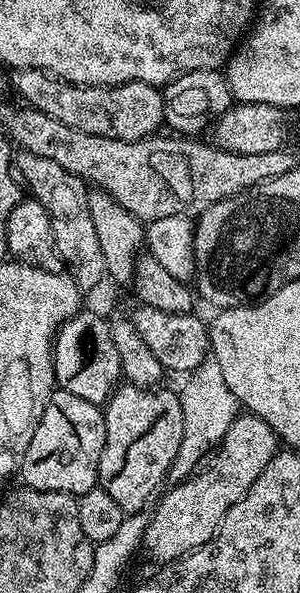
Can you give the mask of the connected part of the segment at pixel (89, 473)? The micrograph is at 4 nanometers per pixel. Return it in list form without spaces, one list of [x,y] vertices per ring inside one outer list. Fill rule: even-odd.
[[[54,390],[47,406],[43,410],[43,418],[39,418],[39,426],[35,426],[35,434],[31,438],[31,446],[27,446],[25,457],[21,460],[19,476],[22,476],[24,487],[48,492],[70,492],[80,498],[84,492],[98,487],[99,458],[105,445],[105,413],[98,405],[87,402],[87,398],[79,398],[79,394],[71,394],[64,390]]]

